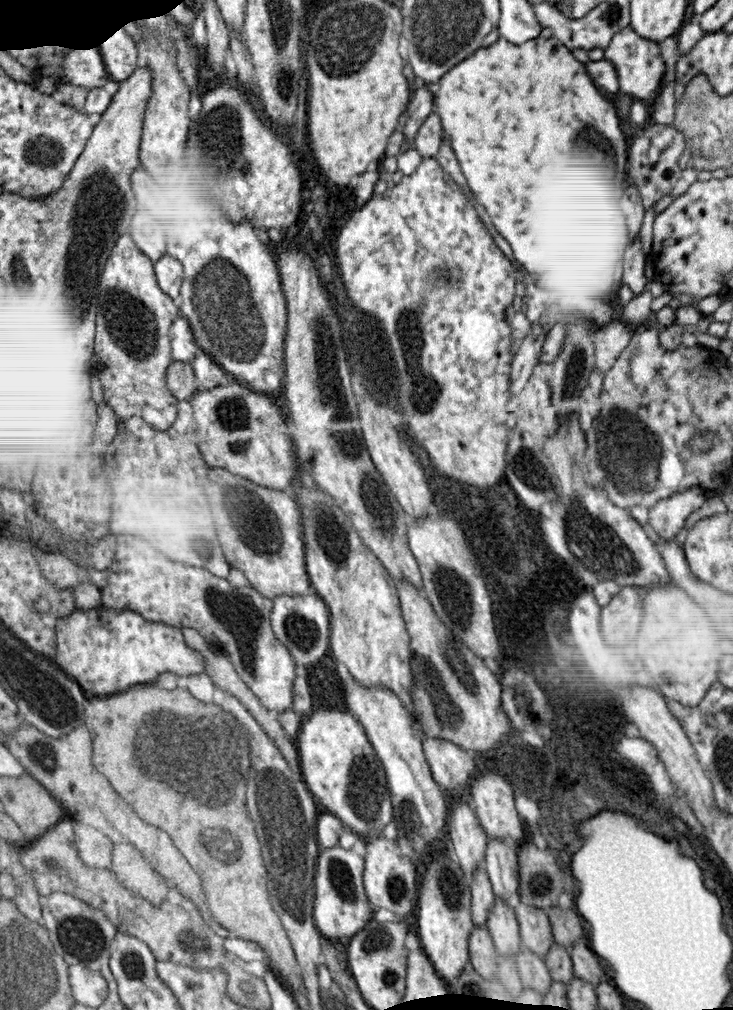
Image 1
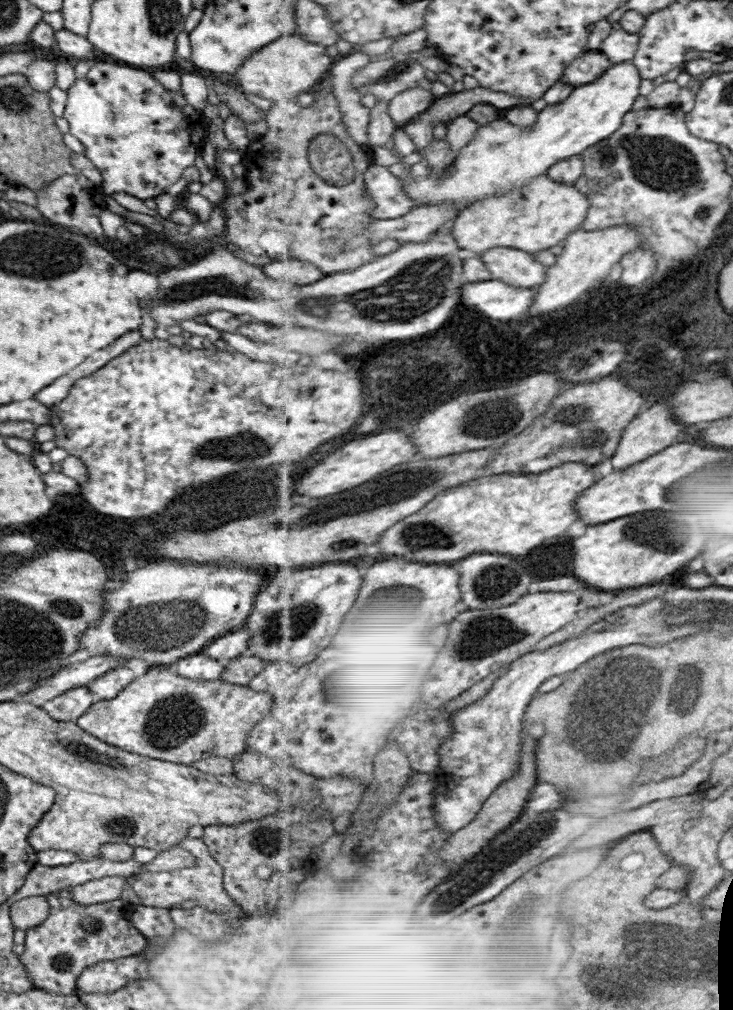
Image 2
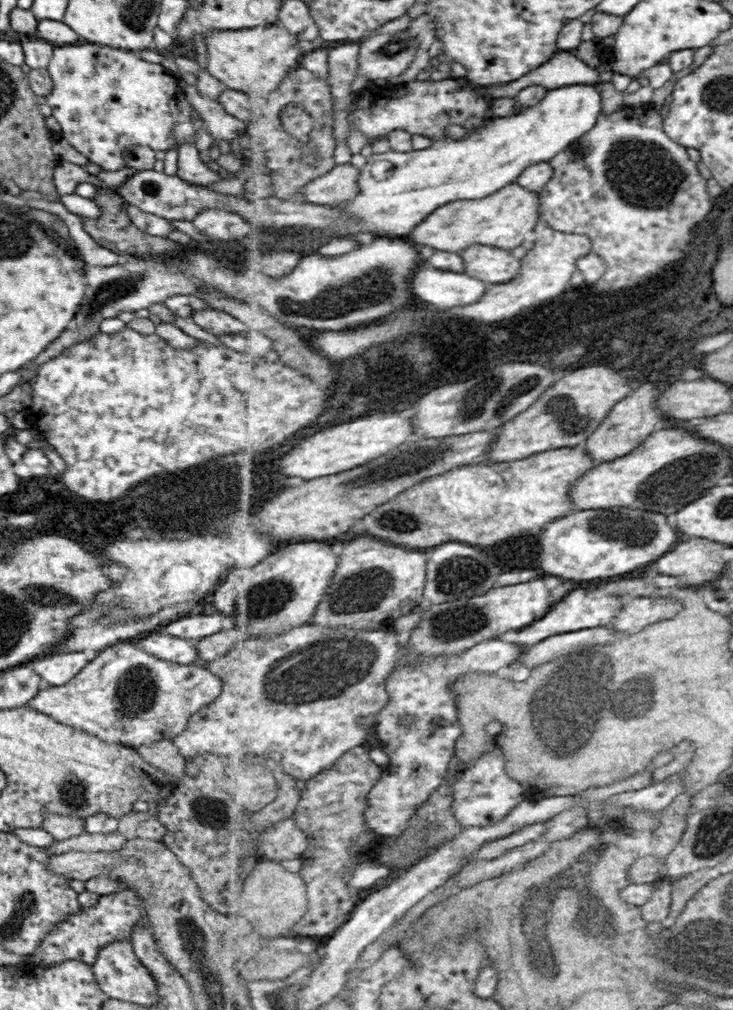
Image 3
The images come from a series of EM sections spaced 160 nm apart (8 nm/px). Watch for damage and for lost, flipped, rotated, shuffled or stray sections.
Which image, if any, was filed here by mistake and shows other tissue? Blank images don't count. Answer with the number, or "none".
none

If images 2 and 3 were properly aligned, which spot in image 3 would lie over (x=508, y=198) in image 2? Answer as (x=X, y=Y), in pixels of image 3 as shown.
(x=478, y=191)

